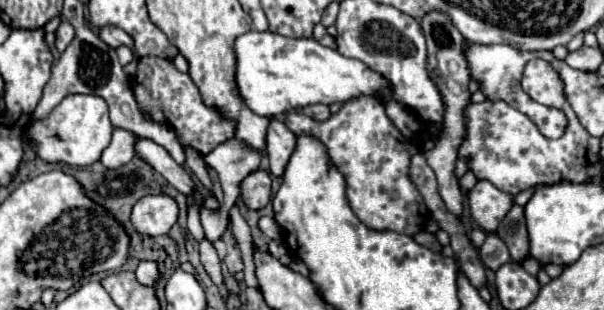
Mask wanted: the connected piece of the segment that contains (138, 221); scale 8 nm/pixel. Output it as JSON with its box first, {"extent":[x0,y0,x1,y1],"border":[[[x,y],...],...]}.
{"extent":[130,195,178,237],"border":[[[146,195],[142,197],[130,213],[130,223],[140,235],[156,237],[166,235],[178,219],[176,201],[168,195]]]}

